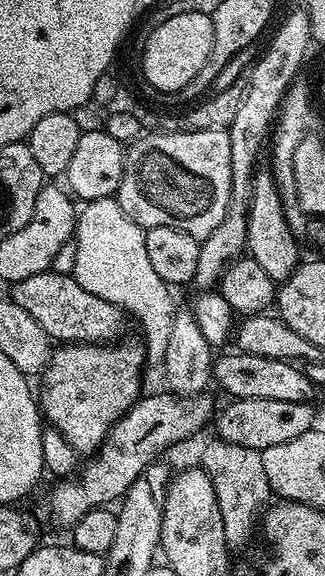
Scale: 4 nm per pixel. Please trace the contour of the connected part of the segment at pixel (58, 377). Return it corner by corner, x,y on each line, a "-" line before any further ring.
140,341
58,345
50,353
49,364
39,378
39,409
44,421
59,431
65,443
78,455
92,455
109,435
109,429
142,397
144,364
145,348

